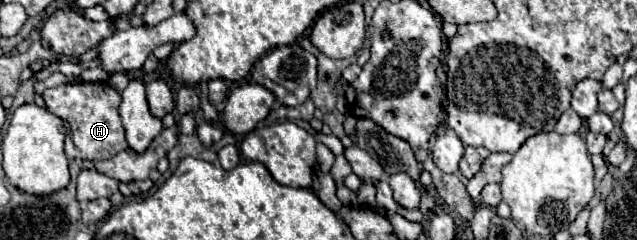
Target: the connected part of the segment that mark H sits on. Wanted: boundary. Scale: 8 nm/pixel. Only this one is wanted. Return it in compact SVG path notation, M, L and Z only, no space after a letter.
M104 81L96 83L68 83L46 89L44 93L46 109L58 115L68 125L66 137L66 157L68 159L110 159L128 147L124 125L120 121L120 93Z

